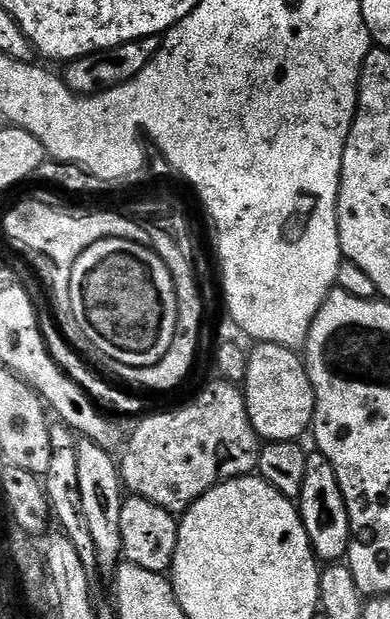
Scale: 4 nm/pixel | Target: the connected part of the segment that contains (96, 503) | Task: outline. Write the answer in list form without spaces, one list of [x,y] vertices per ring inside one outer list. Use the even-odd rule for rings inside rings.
[[[86,438],[75,445],[77,450],[77,479],[81,482],[81,510],[85,510],[85,526],[89,526],[93,546],[97,546],[99,573],[104,578],[115,575],[116,568],[123,560],[121,546],[121,506],[125,499],[125,489],[120,465],[110,451],[97,442]]]

